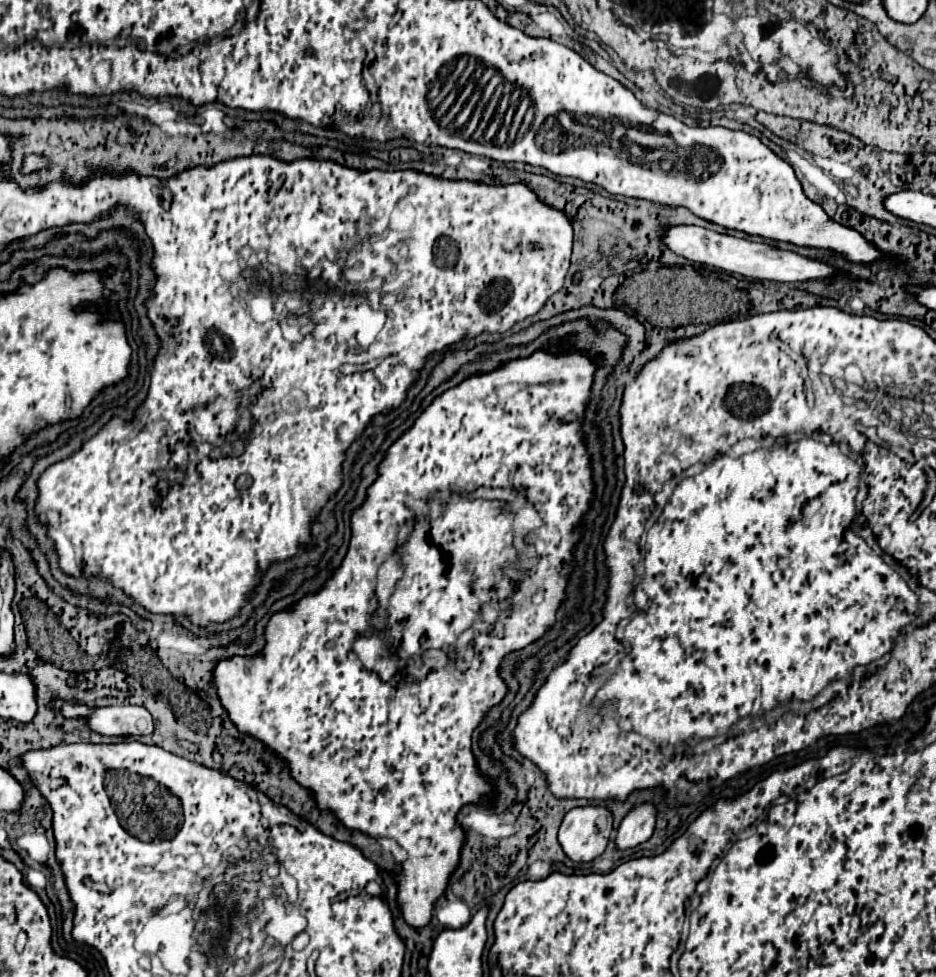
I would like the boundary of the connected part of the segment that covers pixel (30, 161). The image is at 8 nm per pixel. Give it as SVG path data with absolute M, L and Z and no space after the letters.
M26 154L20 172L22 172L22 174L32 174L32 172L38 172L38 170L48 170L48 168L50 168L50 162L48 162L44 156Z

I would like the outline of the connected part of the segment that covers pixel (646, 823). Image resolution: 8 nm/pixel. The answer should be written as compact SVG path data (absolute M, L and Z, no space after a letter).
M640 804L636 806L620 824L616 832L616 848L618 850L628 850L636 848L642 842L650 840L654 832L654 822L656 822L656 812L650 804Z

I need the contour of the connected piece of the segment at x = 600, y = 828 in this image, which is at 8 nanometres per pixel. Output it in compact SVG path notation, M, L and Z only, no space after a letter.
M584 806L564 816L558 842L572 862L592 862L606 850L610 832L612 814L602 806Z

